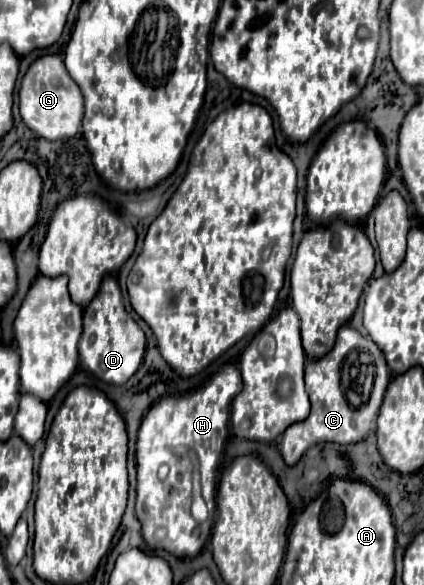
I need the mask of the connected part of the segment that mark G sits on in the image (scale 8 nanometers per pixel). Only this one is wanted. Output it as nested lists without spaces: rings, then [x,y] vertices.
[[[42,55],[26,71],[20,85],[20,115],[28,129],[44,139],[66,139],[80,131],[82,123],[82,93],[70,79],[60,55]]]

